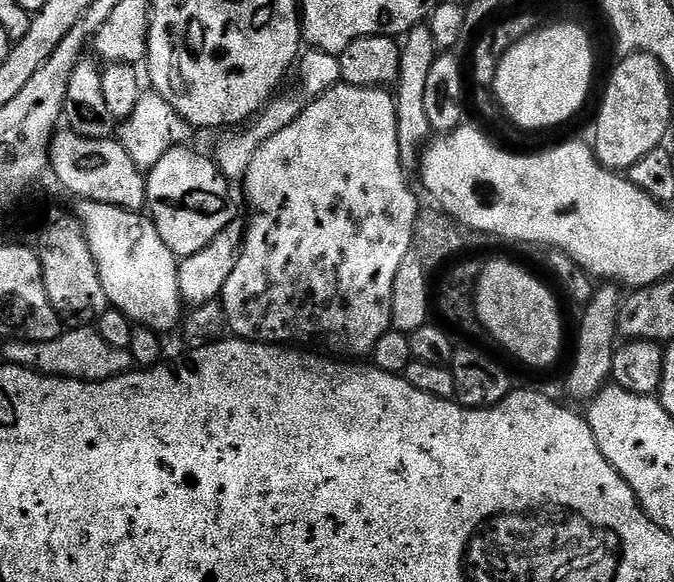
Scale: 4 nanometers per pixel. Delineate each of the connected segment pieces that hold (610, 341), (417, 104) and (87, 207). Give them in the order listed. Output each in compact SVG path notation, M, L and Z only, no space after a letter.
M604 282L593 291L588 303L583 305L580 316L580 333L576 336L576 357L568 372L568 392L576 400L591 401L600 389L609 383L612 374L612 359L618 347L618 314L622 292L617 285Z
M428 27L412 28L409 32L404 33L400 44L400 72L394 81L394 95L396 117L398 118L400 161L406 166L417 163L422 152L422 145L430 136L426 118L426 82L430 79L430 66L434 66L437 55L438 49L434 42L434 34L430 34Z
M81 200L75 206L109 305L157 334L165 334L175 324L177 327L182 320L178 257L162 242L151 219L140 212L127 212L93 200Z

